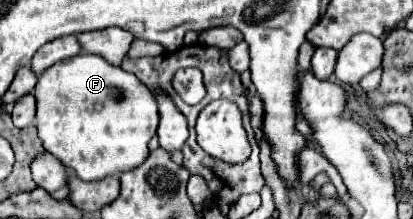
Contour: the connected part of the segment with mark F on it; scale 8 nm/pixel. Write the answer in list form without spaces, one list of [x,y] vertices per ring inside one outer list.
[[[77,54],[47,68],[35,90],[37,130],[43,148],[73,170],[81,180],[101,180],[145,162],[149,140],[157,132],[156,97],[135,74],[111,66],[101,56]]]

